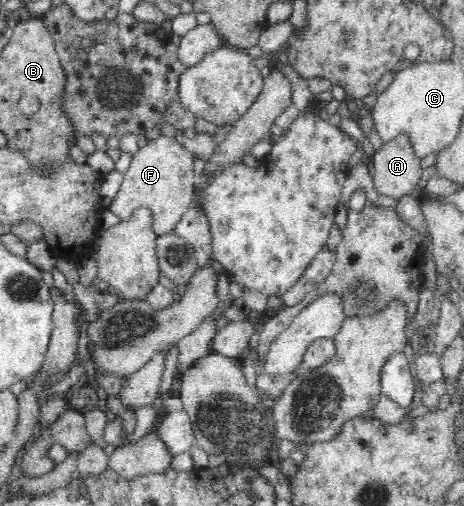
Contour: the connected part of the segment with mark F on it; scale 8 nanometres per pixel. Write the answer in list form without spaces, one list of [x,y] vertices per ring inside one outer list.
[[[161,135],[132,155],[132,162],[110,210],[125,220],[136,208],[148,206],[152,209],[153,229],[158,236],[170,233],[184,213],[196,205],[195,176],[194,158],[189,150],[176,140],[176,136]]]

